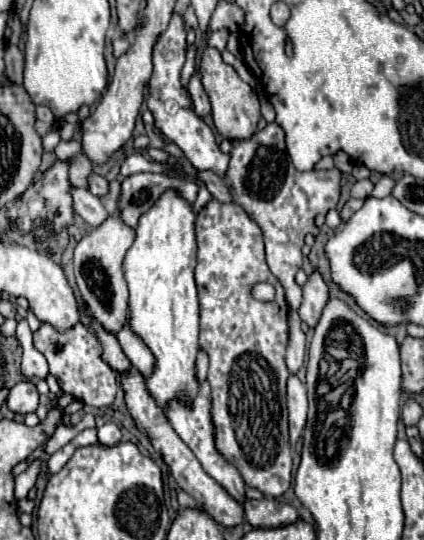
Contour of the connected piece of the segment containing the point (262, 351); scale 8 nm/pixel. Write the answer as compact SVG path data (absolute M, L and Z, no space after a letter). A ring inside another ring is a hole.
M211 201L203 207L195 221L197 235L197 267L195 283L199 291L199 309L201 309L201 331L199 345L209 353L209 383L213 389L213 423L215 423L215 447L235 463L241 471L243 481L263 495L281 497L291 485L291 447L287 433L287 415L285 415L285 383L289 377L285 365L285 347L287 347L287 301L285 291L277 277L269 271L265 263L263 233L257 223L235 203ZM259 281L267 281L275 287L275 299L269 303L257 301L251 297L251 287Z

